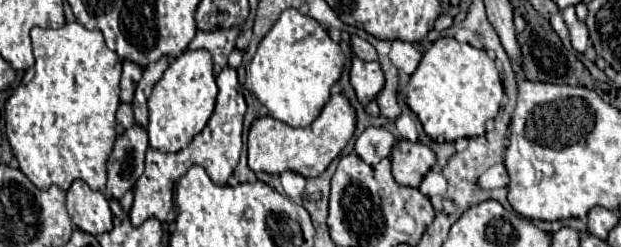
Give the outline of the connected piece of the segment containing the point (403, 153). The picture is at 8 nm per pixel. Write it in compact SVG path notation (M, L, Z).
M401 139L391 151L393 177L399 185L419 187L425 173L435 165L435 153L421 141Z

